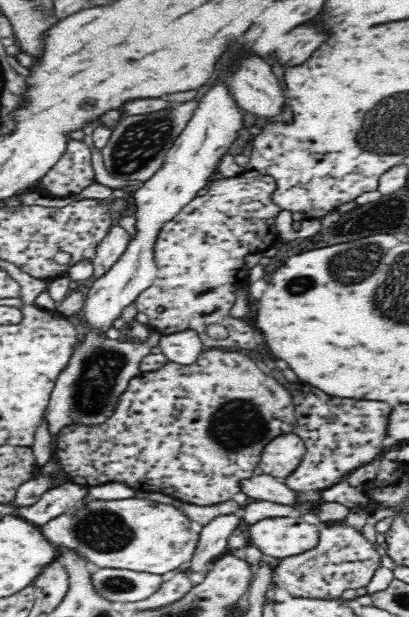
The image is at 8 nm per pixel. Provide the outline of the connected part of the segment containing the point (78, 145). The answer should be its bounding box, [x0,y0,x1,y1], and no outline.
[34,136,95,197]

